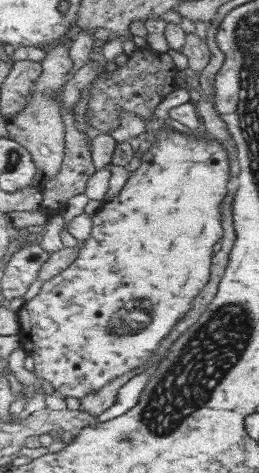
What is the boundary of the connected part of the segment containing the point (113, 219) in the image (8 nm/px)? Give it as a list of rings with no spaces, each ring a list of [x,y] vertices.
[[[168,125],[162,127],[155,135],[152,146],[142,156],[142,162],[139,168],[133,171],[119,194],[109,202],[104,202],[102,206],[93,213],[93,230],[91,237],[83,242],[83,250],[79,258],[66,268],[61,274],[45,282],[40,292],[31,300],[25,302],[23,307],[17,312],[19,315],[19,326],[21,327],[22,348],[27,354],[34,358],[34,373],[39,379],[45,379],[53,389],[63,396],[75,397],[81,400],[84,396],[101,391],[112,380],[118,376],[140,367],[154,355],[154,352],[160,347],[161,342],[177,326],[185,312],[191,310],[193,302],[185,302],[195,298],[205,284],[210,281],[212,273],[213,257],[215,256],[215,244],[224,238],[223,212],[221,204],[226,199],[231,185],[231,172],[233,166],[229,162],[229,153],[219,142],[213,142],[207,138],[205,130],[193,132],[193,136],[188,136],[169,128]]]

